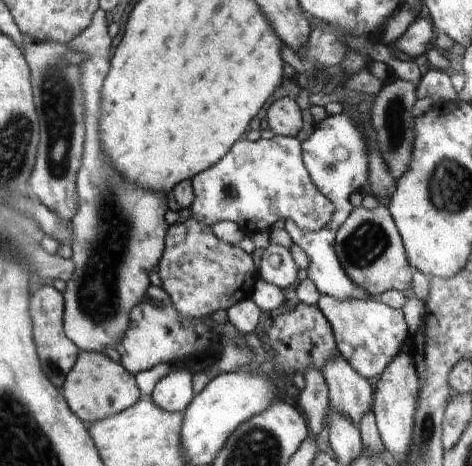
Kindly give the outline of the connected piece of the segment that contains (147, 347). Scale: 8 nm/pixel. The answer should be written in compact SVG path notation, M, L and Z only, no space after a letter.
M150 285L147 288L147 297L139 302L130 313L130 324L122 342L118 343L118 356L121 364L131 375L149 371L162 363L176 366L203 361L217 361L222 356L227 338L235 346L243 351L257 344L255 338L248 338L240 334L240 331L229 320L225 323L214 322L210 316L199 319L183 319L172 307L172 301L162 287Z

